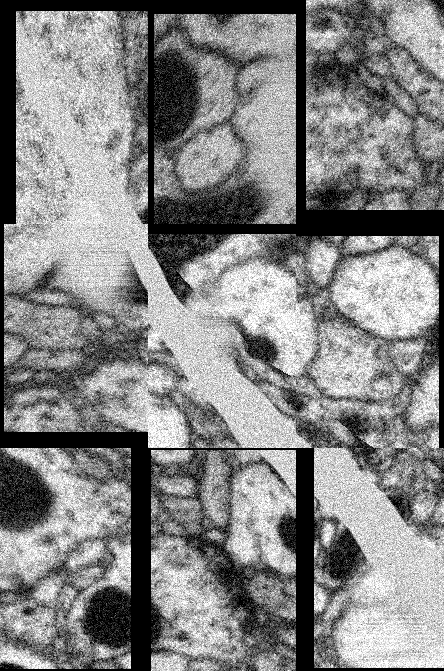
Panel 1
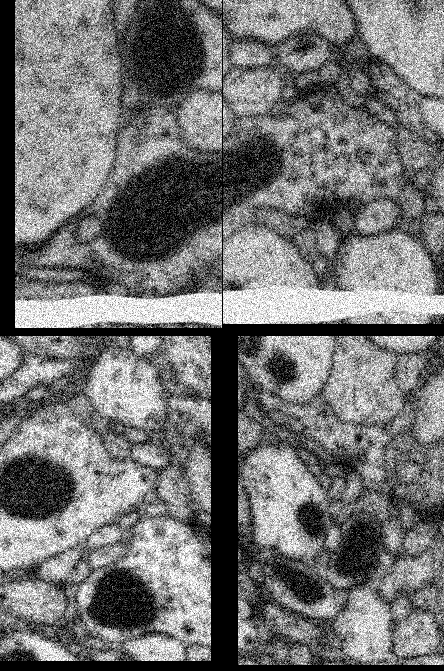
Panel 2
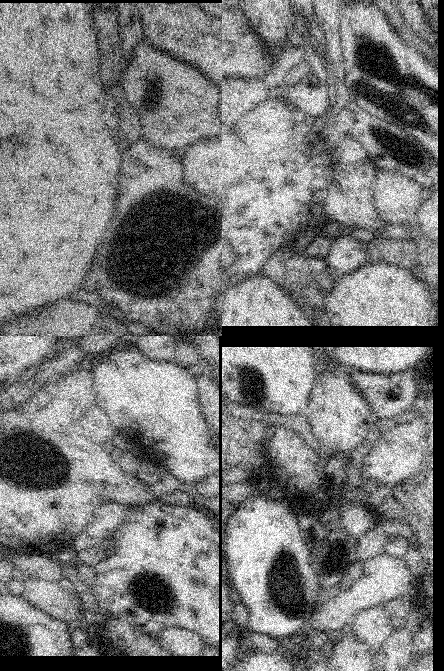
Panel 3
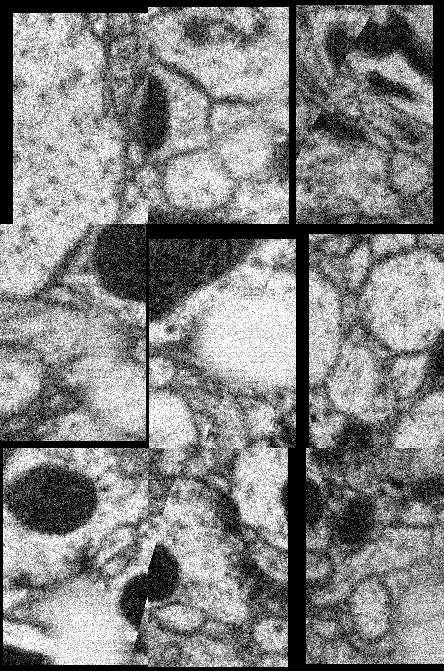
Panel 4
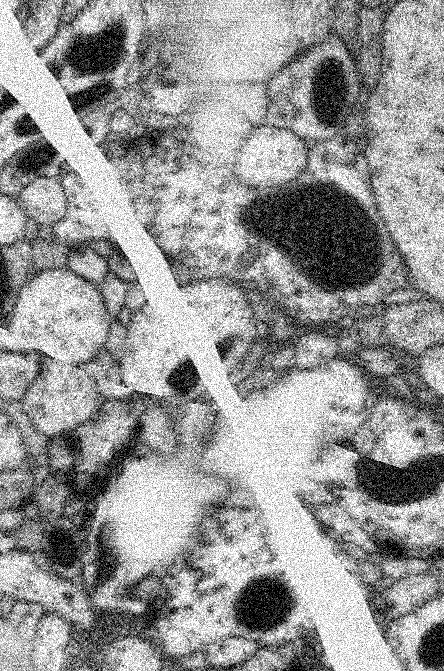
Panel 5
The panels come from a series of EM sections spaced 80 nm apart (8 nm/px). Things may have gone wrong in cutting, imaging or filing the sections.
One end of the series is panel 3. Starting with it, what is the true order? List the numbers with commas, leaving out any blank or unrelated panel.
3, 5, 4, 1, 2

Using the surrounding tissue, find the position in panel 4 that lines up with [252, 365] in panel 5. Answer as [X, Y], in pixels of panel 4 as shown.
[212, 386]

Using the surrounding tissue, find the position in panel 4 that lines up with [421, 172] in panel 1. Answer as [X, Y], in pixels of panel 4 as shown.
[406, 196]

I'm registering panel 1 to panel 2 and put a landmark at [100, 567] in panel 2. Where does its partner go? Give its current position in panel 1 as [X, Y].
[88, 581]

